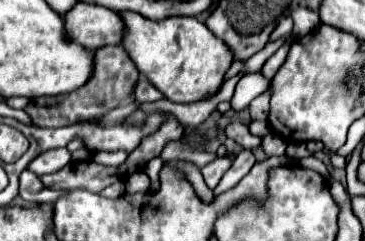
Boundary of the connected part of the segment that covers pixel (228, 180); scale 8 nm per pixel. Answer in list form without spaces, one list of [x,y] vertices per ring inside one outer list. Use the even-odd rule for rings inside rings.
[[[244,149],[235,160],[233,160],[233,166],[229,168],[229,172],[225,172],[225,176],[221,178],[221,182],[219,182],[219,186],[213,190],[215,194],[221,194],[221,192],[225,192],[225,190],[229,190],[229,188],[233,188],[235,184],[239,184],[239,181],[249,173],[251,168],[256,163],[256,158],[254,154],[249,152],[251,150]]]

